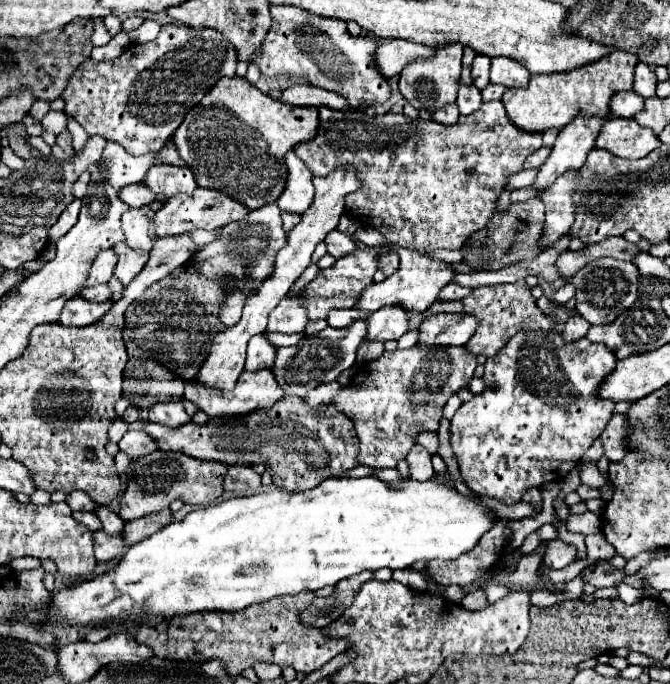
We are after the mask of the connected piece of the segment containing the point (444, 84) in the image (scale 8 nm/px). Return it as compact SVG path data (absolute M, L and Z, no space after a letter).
M451 42L449 46L435 46L431 50L433 50L431 58L415 58L399 74L399 90L407 98L407 102L411 102L417 110L425 108L429 112L441 108L447 102L455 102L457 82L461 76L463 46L459 42Z

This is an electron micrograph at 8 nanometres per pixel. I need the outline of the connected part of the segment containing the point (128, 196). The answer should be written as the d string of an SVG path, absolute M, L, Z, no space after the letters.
M133 184L133 186L125 186L121 190L121 198L123 198L123 202L127 202L133 208L141 208L141 206L151 204L155 200L155 194L151 188L147 188L143 184Z

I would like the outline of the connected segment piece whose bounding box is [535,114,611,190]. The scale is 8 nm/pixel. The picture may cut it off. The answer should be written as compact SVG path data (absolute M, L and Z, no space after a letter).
M577 114L577 118L573 118L567 126L561 128L555 144L553 144L553 150L551 150L551 156L545 160L545 164L539 168L539 174L535 178L535 186L537 190L543 190L547 186L551 186L551 182L555 182L555 178L567 170L579 170L587 158L587 152L595 146L595 138L599 136L599 130L601 126L607 122L611 114L607 116L581 116Z

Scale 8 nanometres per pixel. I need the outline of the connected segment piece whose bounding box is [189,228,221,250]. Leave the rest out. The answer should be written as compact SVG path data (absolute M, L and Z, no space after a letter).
M215 228L215 230L191 230L189 236L191 236L193 244L197 246L197 250L201 250L203 246L211 244L211 242L215 240L215 236L219 236L219 234L217 234L219 230L221 230L221 228Z

